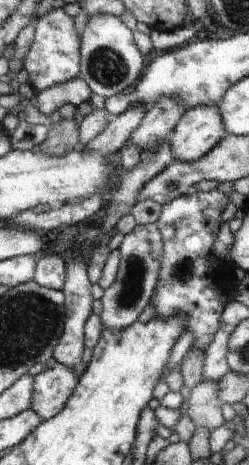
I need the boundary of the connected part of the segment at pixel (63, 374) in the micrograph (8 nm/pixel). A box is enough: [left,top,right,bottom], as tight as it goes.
[31,360,78,420]

